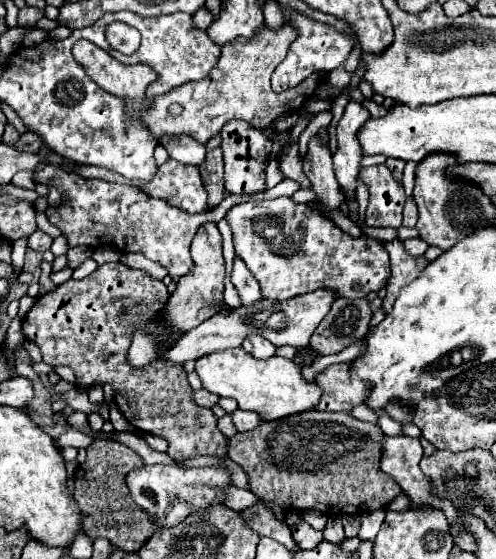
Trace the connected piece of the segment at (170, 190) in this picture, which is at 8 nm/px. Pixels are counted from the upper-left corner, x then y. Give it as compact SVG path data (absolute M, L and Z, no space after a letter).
M168 159L158 167L154 179L140 189L150 197L160 197L166 203L182 207L188 213L202 213L208 209L208 195L198 167L188 167L174 159Z

